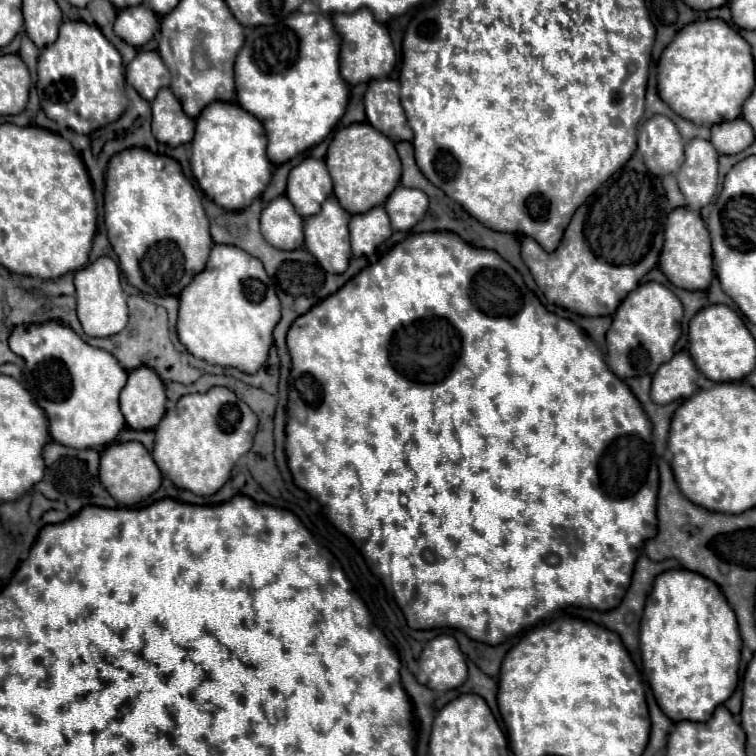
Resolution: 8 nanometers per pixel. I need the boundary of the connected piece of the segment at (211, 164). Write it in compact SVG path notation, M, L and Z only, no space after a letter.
M215 101L207 105L195 121L195 137L191 145L191 169L213 203L223 209L237 211L251 205L267 187L273 165L265 155L267 135L263 125L237 103Z

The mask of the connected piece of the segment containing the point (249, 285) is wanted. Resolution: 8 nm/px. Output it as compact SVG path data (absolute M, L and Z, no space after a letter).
M215 245L211 249L205 269L197 273L195 281L191 281L191 285L187 285L187 289L183 289L179 295L177 335L179 341L187 347L187 351L197 359L203 359L211 365L227 365L237 367L245 373L255 373L267 361L267 353L273 343L271 331L277 325L279 317L279 299L271 277L265 273L263 263L239 247Z

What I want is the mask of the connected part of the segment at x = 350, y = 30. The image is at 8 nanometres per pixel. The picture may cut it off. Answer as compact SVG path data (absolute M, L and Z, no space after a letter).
M359 9L355 13L329 13L337 35L341 37L341 53L339 53L339 67L341 77L349 85L367 83L375 77L387 77L395 65L395 49L385 25L377 23L369 9Z

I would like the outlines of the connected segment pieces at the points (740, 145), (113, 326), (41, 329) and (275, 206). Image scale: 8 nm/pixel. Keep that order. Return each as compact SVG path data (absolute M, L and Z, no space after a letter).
M743 117L735 121L723 121L711 127L711 143L723 155L735 155L747 149L755 141L755 133Z
M99 257L97 261L79 269L73 277L73 283L77 297L77 317L89 337L109 337L127 325L127 303L119 283L119 267L111 257Z
M51 319L45 323L15 325L9 349L23 359L23 385L45 411L49 435L55 443L73 449L101 449L111 445L125 427L119 411L119 393L127 383L127 371L105 349L87 345L67 323Z
M285 195L275 197L261 211L261 233L277 249L299 249L303 245L303 217L295 213Z

